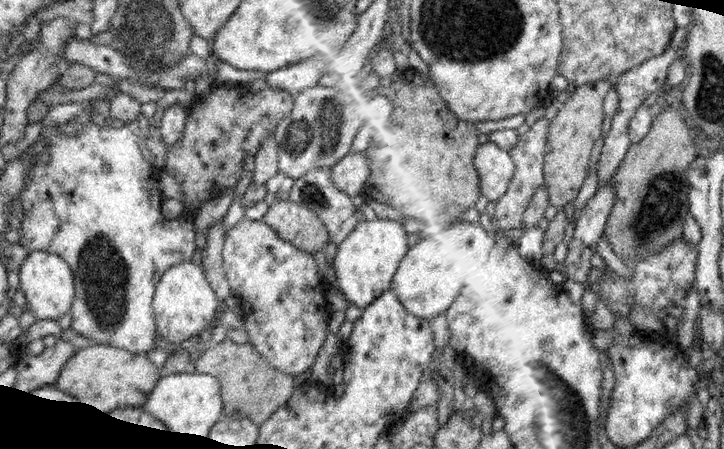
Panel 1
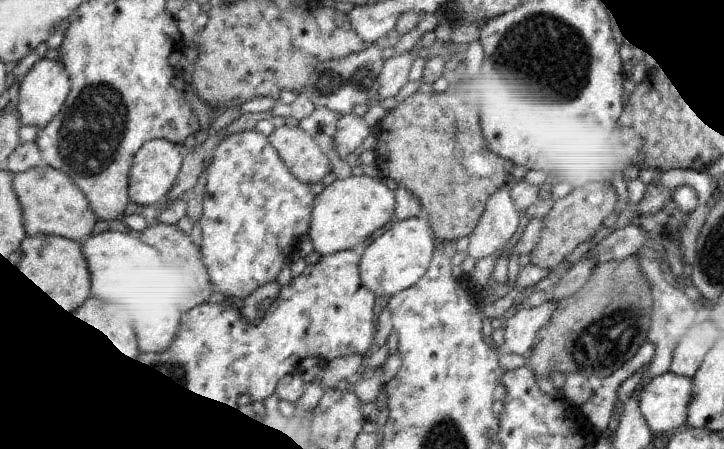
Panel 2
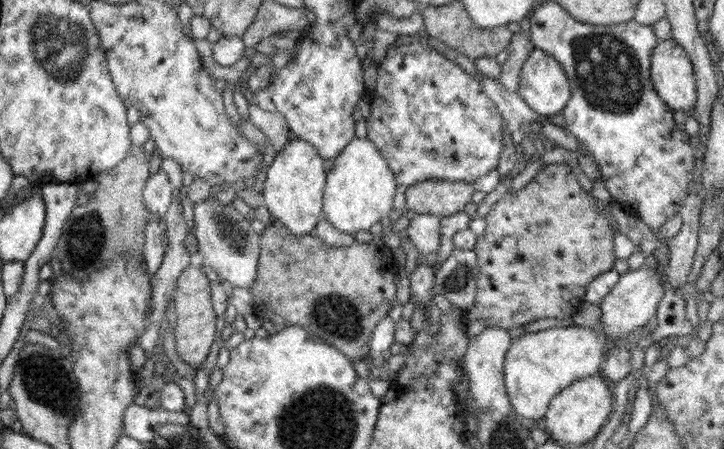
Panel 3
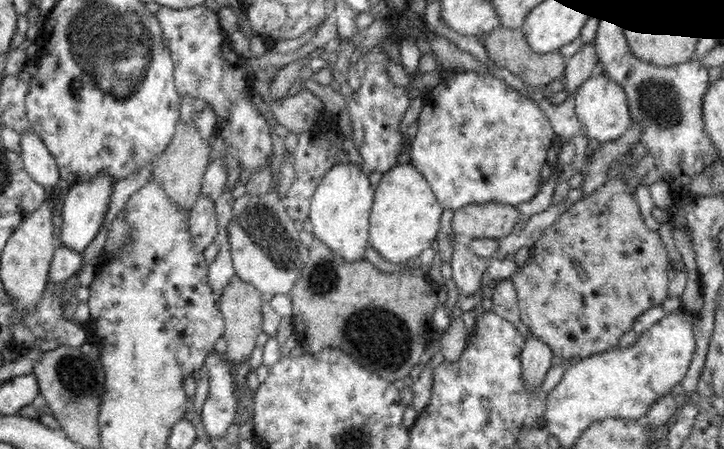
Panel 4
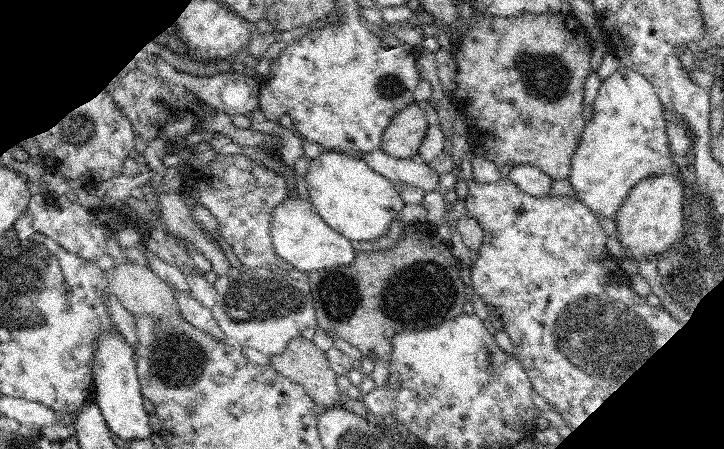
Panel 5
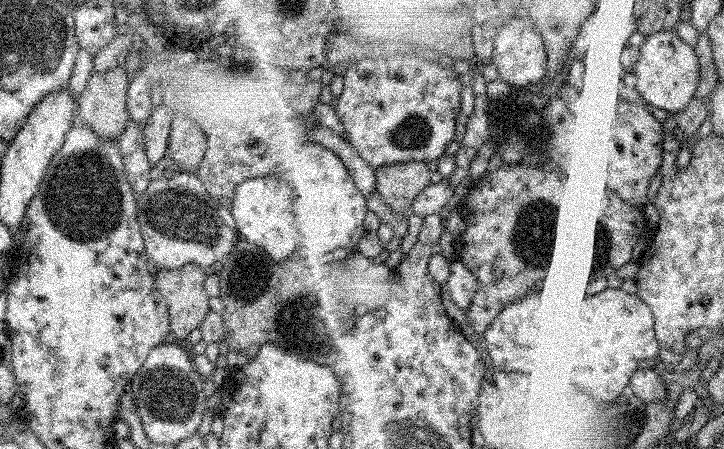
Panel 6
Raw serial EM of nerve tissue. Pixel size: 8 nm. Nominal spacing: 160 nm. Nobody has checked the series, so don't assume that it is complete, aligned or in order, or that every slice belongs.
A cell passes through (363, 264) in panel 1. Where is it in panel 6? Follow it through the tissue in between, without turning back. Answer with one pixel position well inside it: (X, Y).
(324, 212)

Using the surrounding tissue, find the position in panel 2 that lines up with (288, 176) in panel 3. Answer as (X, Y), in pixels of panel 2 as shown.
(406, 270)

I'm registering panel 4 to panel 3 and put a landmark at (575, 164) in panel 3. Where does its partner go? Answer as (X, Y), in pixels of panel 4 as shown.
(629, 196)

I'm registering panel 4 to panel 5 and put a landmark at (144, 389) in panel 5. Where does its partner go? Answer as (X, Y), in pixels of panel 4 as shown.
(116, 205)

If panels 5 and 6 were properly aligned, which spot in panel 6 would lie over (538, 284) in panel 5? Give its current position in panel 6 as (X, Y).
(403, 383)

